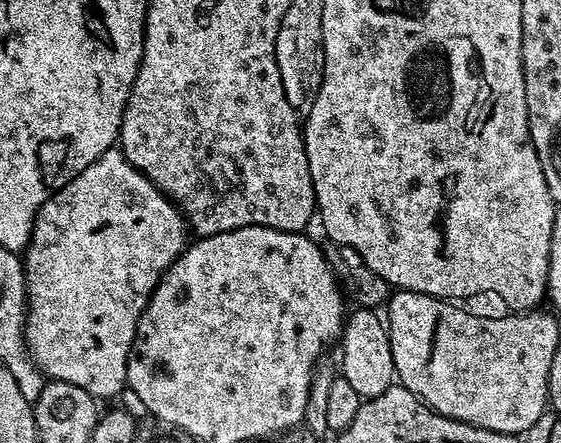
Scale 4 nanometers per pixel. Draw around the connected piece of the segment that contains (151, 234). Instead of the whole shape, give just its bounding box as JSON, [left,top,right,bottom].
[24,149,188,401]

